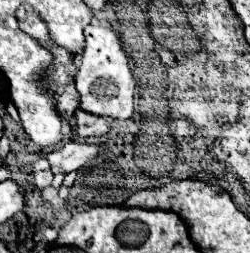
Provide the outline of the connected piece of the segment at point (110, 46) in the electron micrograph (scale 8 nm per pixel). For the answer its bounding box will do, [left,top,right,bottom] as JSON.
[74,25,134,119]

